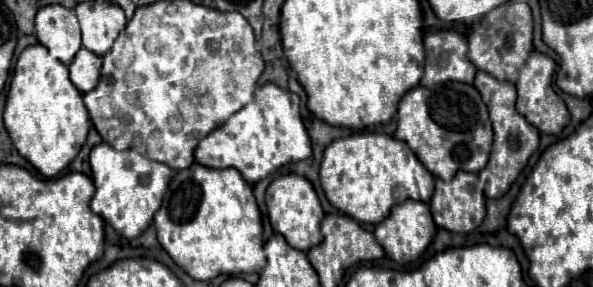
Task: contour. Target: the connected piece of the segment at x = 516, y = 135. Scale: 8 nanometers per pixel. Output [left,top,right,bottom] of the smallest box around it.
[474,71,538,199]

